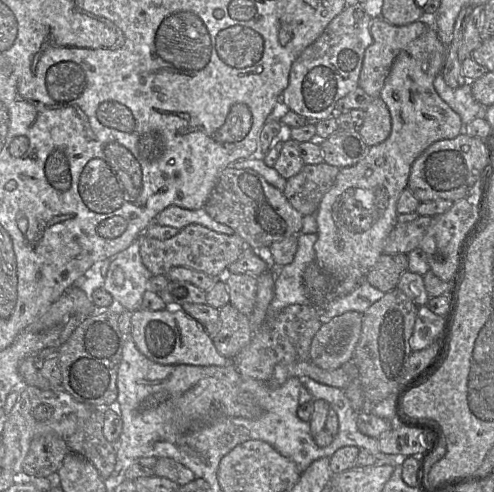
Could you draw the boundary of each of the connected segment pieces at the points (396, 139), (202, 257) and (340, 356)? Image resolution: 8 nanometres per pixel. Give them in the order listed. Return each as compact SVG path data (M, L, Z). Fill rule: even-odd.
M429 26L397 55L379 96L391 115L389 137L380 144L370 146L367 155L356 165L340 168L334 185L320 202L315 213L317 222L315 261L339 282L365 281L366 274L384 253L386 239L398 223L396 205L401 192L407 188L413 162L432 143L453 139L463 132L464 124L460 115L439 96L433 84L443 68L445 56L444 44L437 31Z
M190 224L169 239L141 235L140 255L143 264L153 275L166 275L173 267L185 267L217 278L227 273L230 264L253 253L251 245L238 235L226 235L199 224Z
M348 311L324 323L312 339L310 361L333 370L352 359L362 329L363 314Z

